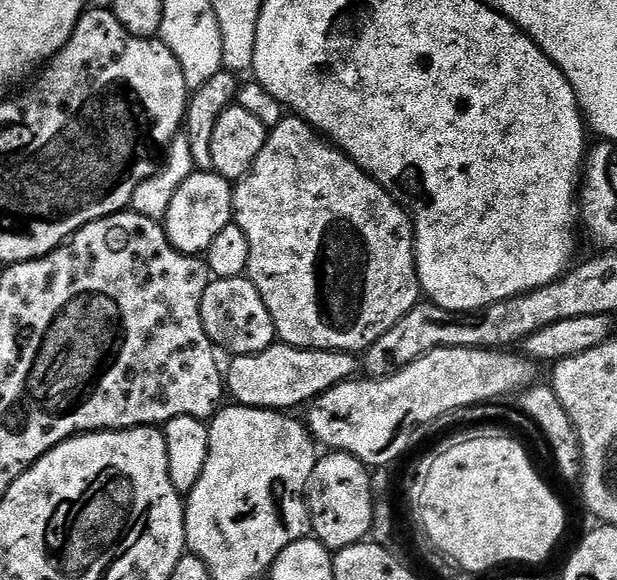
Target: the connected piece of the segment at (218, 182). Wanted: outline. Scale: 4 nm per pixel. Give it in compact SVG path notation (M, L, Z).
M193 170L178 186L178 194L174 194L174 202L170 202L170 210L163 220L164 231L168 240L179 252L187 256L200 256L207 253L210 242L218 238L227 224L233 223L232 189L233 181L222 178L211 170Z

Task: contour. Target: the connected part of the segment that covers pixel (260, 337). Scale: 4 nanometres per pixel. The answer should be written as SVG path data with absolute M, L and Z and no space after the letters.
M235 276L225 280L213 279L202 294L202 326L217 349L225 348L232 356L258 354L272 344L277 343L276 327L262 302L262 294L244 276Z

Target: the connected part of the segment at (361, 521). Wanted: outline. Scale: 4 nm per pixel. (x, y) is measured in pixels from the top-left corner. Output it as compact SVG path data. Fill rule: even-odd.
M339 450L324 455L317 459L306 493L310 532L330 550L339 550L369 539L374 481L368 477L369 469L358 457Z

